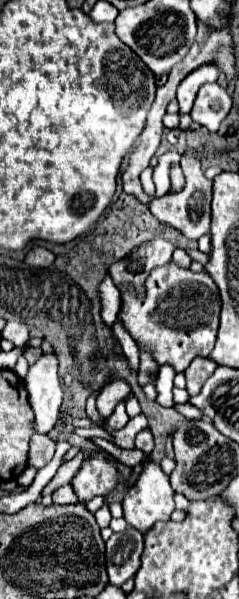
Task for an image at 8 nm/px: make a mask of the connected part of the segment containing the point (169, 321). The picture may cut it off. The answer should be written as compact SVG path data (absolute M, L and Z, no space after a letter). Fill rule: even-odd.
M168 262L150 272L146 280L146 296L138 298L130 286L122 292L120 320L130 336L150 348L158 364L172 364L176 372L188 368L192 358L210 356L220 322L218 286L206 272L192 272Z

